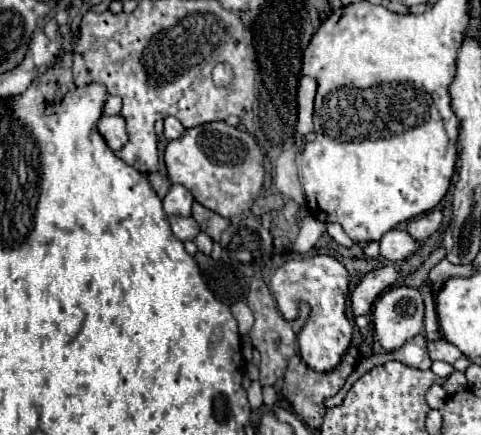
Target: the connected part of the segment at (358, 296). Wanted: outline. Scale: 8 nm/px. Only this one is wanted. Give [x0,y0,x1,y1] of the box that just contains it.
[350,266,396,316]

